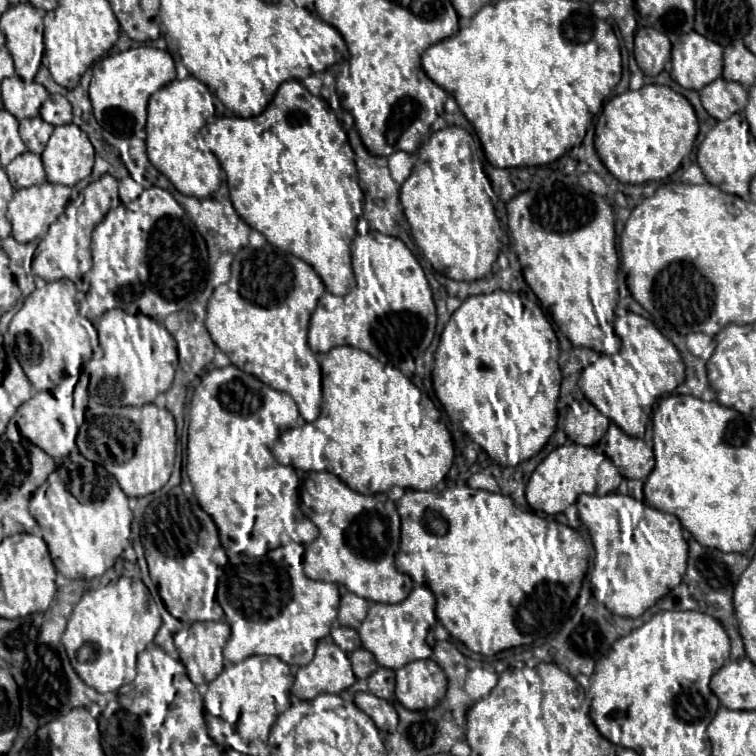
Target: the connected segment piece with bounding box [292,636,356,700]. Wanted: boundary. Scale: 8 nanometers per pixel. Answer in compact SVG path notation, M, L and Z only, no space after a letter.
M330 636L322 638L316 648L316 656L308 666L302 666L296 672L292 684L292 694L300 700L312 700L322 692L340 694L356 682L350 660Z

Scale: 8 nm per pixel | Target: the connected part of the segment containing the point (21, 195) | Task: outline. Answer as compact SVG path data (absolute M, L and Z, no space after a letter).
M44 182L40 186L16 190L8 204L8 220L16 242L32 242L46 236L46 228L64 212L70 188Z

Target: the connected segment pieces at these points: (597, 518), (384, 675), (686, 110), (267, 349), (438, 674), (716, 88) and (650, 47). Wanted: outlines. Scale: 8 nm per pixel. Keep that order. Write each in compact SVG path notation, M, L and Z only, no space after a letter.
M612 492L604 496L598 494L582 494L576 500L578 516L582 524L588 528L592 544L594 544L594 569L589 580L592 586L592 594L597 602L600 602L618 616L638 618L642 612L654 606L662 596L666 596L674 586L682 582L682 576L686 572L686 560L688 560L688 544L682 536L682 524L674 514L660 512L656 508L638 501L632 496Z
M378 668L370 678L368 678L368 690L384 700L392 700L394 696L394 670L388 668Z
M646 84L646 86L642 86L640 90L626 90L624 94L612 96L612 98L603 105L602 114L598 116L598 122L596 122L596 140L594 140L594 144L596 144L596 150L598 150L600 160L604 162L604 166L608 168L608 172L610 172L614 178L618 178L618 180L624 182L624 184L644 184L644 182L650 182L650 180L664 180L664 178L668 178L668 176L680 166L682 158L690 154L690 150L694 148L694 142L696 142L696 136L698 136L698 120L696 120L696 112L694 112L692 104L690 104L682 94L674 92L674 90L668 88L668 86Z
M264 244L258 250L248 246L234 256L232 278L214 290L206 314L206 328L210 336L216 342L216 346L230 358L230 362L240 370L260 378L264 384L272 386L274 390L288 392L294 398L306 422L314 422L318 418L320 402L322 402L322 371L316 360L316 354L308 346L306 334L308 334L310 316L318 304L318 298L324 292L326 288L320 276L304 260L272 244Z
M416 660L396 670L396 698L408 710L428 710L446 694L446 674L432 660Z
M718 78L700 90L702 106L716 120L726 120L736 112L742 112L748 102L748 92L738 82Z
M640 28L634 38L634 56L646 76L658 76L670 60L670 40L654 28Z

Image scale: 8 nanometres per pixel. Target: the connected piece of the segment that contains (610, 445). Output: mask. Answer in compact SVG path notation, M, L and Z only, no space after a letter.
M610 424L602 442L602 452L614 462L616 468L620 468L624 478L646 480L654 468L652 448L644 440L628 436L616 424Z

